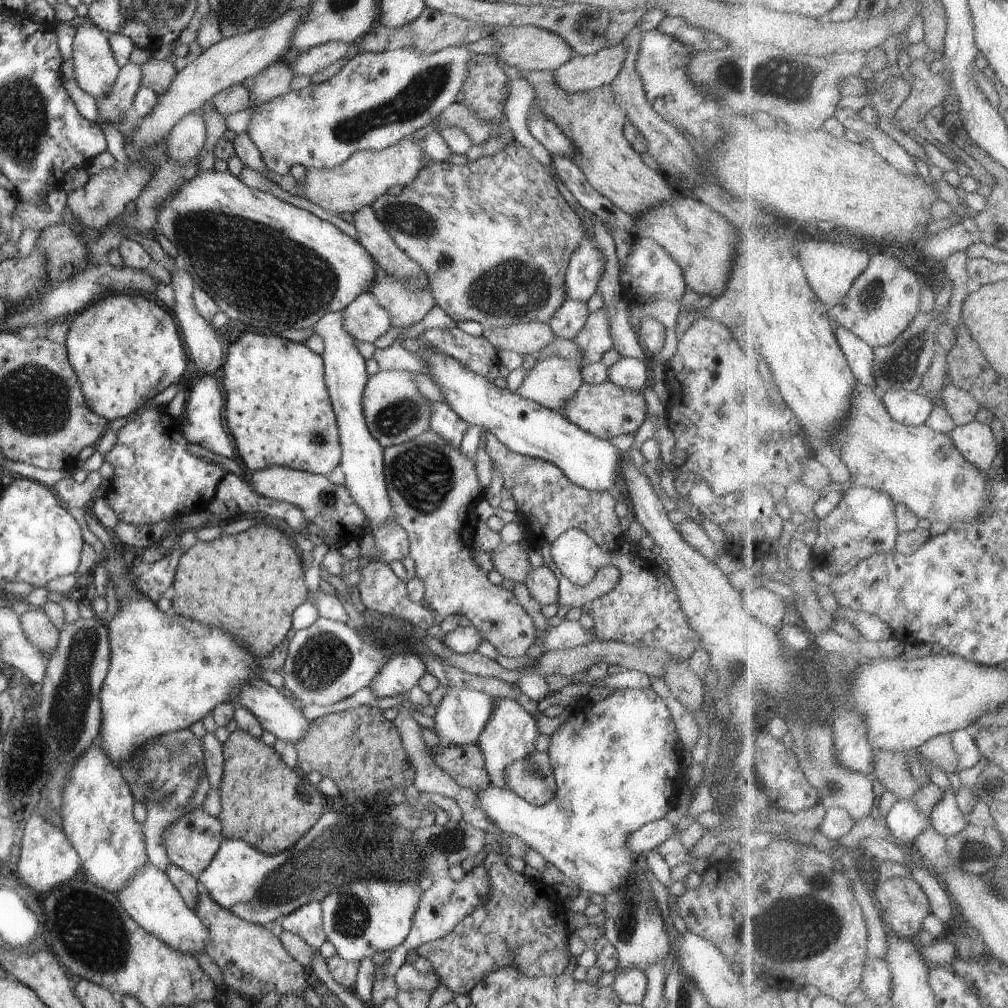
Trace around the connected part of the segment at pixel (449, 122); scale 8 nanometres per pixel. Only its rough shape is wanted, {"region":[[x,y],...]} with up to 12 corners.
{"region":[[462,104],[448,106],[431,123],[463,130],[472,146],[490,139],[490,122],[482,122]]}

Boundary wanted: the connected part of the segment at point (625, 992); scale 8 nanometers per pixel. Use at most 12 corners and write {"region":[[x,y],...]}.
{"region":[[628,966],[611,984],[624,1004],[641,1004],[645,972]]}

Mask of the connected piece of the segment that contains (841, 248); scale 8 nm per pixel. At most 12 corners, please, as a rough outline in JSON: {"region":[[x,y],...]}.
{"region":[[802,242],[804,268],[830,309],[873,258],[864,249]]}

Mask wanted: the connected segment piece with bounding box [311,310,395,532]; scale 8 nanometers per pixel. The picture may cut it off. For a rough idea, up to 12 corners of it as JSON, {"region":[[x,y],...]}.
{"region":[[344,312],[311,326],[342,447],[344,486],[372,532],[394,518],[384,447],[362,412],[364,356]]}

